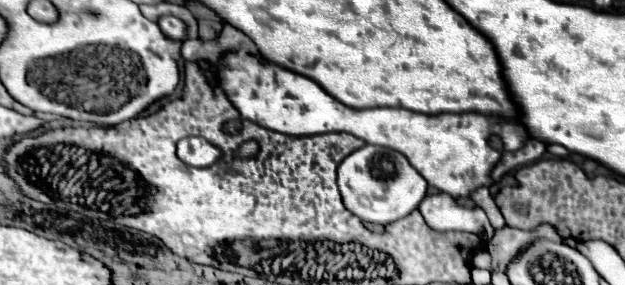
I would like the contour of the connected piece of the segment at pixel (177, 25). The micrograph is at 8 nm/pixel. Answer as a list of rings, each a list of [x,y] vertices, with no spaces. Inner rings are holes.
[[[160,16],[158,26],[162,32],[174,40],[184,40],[186,38],[186,24],[174,16]]]

